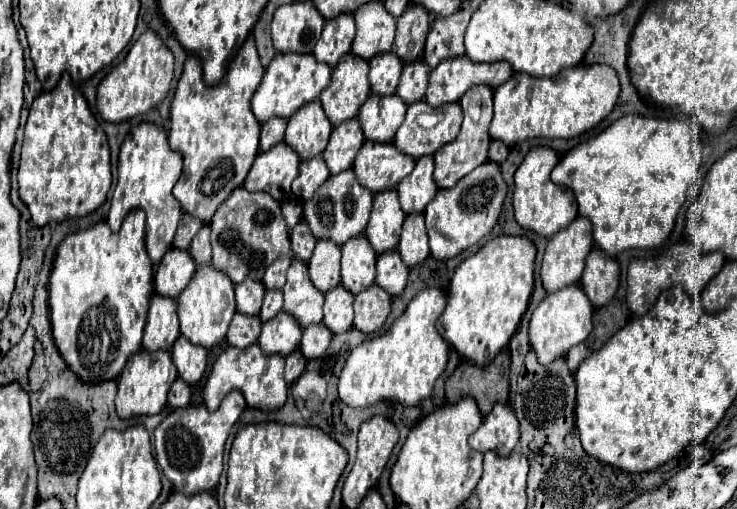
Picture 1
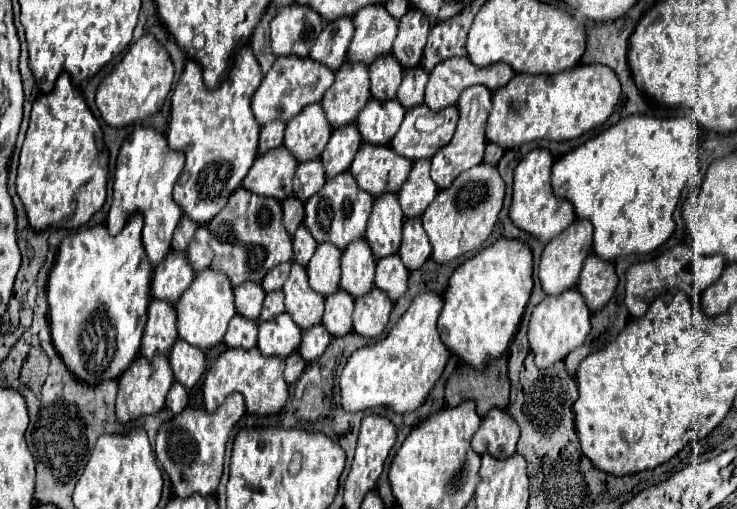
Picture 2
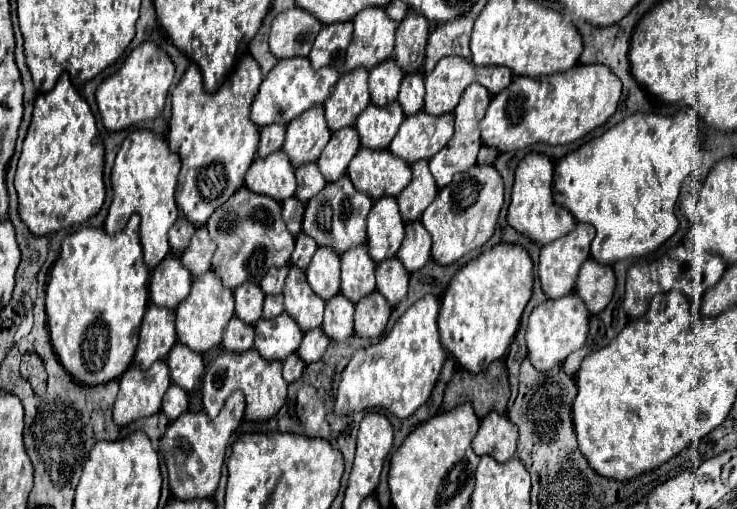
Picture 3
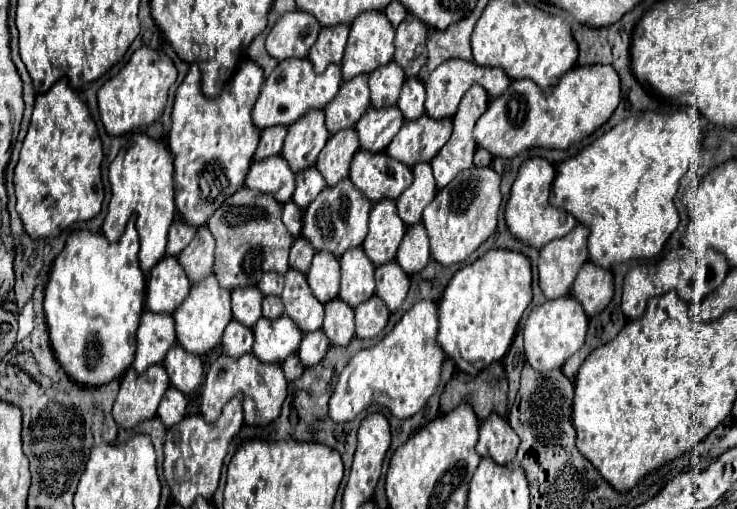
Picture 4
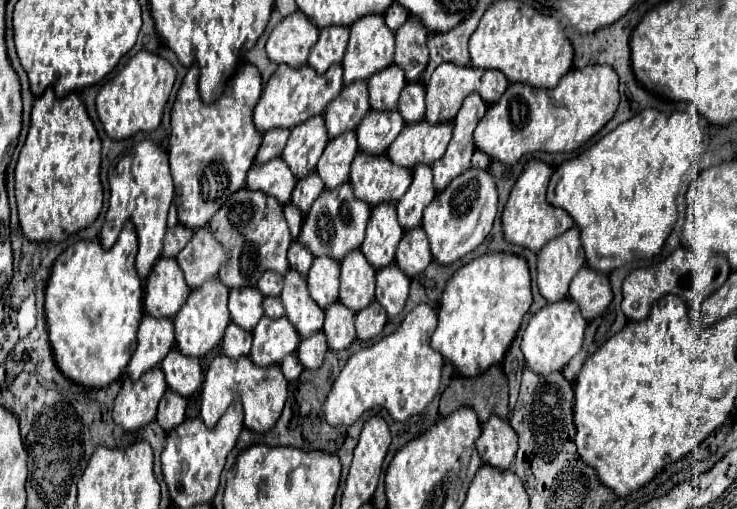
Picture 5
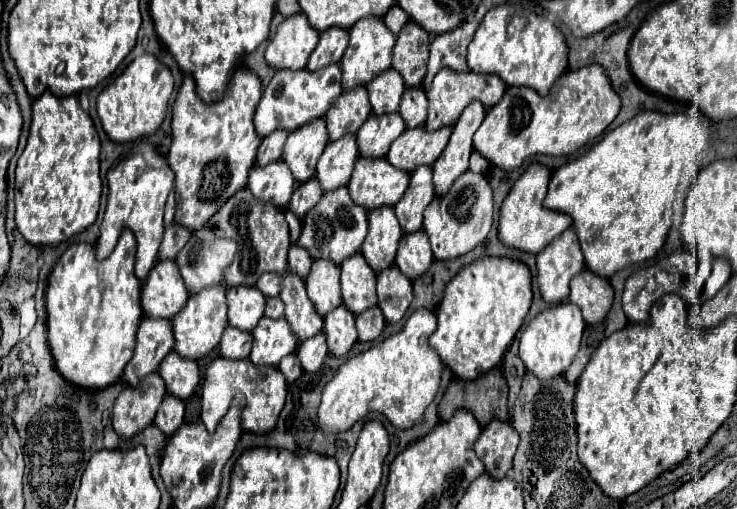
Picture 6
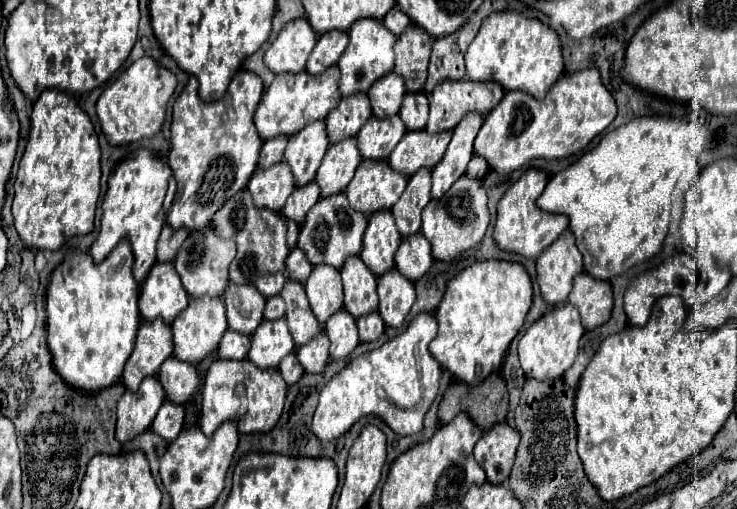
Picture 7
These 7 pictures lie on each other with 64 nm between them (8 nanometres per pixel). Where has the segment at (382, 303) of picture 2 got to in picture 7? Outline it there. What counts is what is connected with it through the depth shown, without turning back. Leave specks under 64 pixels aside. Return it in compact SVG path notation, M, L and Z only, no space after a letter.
M378 312L360 316L356 320L356 324L358 324L358 332L360 332L360 342L372 342L384 332L384 320Z

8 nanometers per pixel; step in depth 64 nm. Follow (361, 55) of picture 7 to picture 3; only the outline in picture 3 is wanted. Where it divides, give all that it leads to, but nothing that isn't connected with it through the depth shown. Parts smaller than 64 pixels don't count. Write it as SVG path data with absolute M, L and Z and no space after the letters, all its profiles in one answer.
M364 8L354 20L354 36L346 50L346 70L358 66L372 68L382 60L392 58L394 32L398 24L388 18L384 8Z

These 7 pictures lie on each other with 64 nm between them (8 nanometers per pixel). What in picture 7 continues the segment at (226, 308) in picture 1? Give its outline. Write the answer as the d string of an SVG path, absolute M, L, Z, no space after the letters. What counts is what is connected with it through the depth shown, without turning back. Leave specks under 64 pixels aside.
M190 300L186 310L180 316L176 316L176 320L172 322L174 356L190 364L198 364L206 354L218 348L220 338L226 330L228 330L228 324L226 324L224 300Z

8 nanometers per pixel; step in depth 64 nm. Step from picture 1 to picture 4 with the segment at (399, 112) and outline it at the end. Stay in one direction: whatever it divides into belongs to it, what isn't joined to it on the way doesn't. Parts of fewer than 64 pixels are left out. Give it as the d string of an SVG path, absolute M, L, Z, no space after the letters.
M370 106L368 112L364 112L364 116L356 124L360 148L370 152L384 152L402 124L404 116L398 106L388 106L380 110Z

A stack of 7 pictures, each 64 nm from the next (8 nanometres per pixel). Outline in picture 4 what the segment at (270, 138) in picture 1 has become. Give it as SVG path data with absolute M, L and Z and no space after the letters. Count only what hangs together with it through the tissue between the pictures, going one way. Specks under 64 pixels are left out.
M264 128L260 144L258 144L256 154L254 154L254 160L264 160L268 156L280 154L284 138L286 138L286 132L288 132L286 128Z

